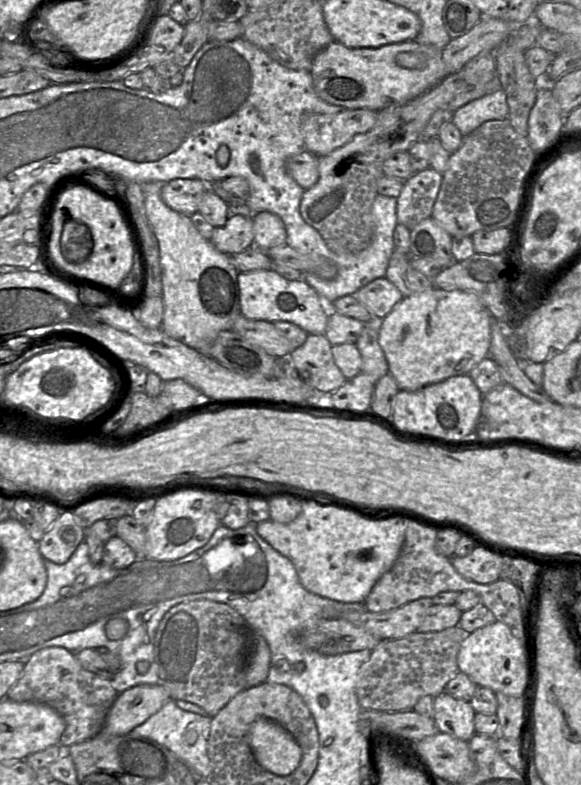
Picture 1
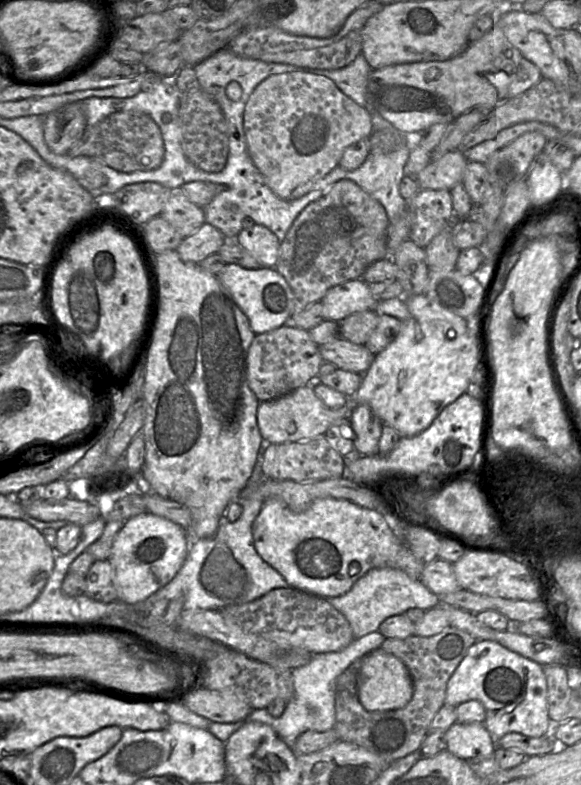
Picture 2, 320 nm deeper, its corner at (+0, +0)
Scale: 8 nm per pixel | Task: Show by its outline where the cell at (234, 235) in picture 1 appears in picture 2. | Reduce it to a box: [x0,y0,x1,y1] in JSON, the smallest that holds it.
[176,222,226,264]

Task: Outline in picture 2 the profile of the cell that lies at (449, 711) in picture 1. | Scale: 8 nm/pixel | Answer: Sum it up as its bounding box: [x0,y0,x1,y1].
[445,722,497,760]

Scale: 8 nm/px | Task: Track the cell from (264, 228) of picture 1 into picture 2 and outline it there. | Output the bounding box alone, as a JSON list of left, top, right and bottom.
[235,224,281,268]

